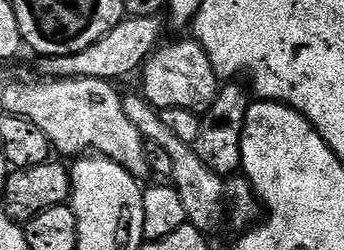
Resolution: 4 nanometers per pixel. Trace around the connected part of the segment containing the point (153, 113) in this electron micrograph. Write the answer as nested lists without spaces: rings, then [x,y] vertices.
[[[138,93],[135,94],[127,94],[123,99],[125,115],[129,116],[130,123],[137,128],[144,140],[153,144],[161,144],[161,148],[165,148],[165,152],[169,152],[169,156],[173,160],[170,181],[179,194],[180,211],[185,218],[187,216],[186,221],[191,226],[204,234],[210,234],[215,226],[225,218],[225,185],[222,175],[211,178],[211,169],[199,159],[194,145],[185,140],[177,140],[177,136],[173,136],[173,132],[169,132],[169,128],[165,128],[165,124],[161,124],[159,111],[154,106],[150,106],[146,98]]]

